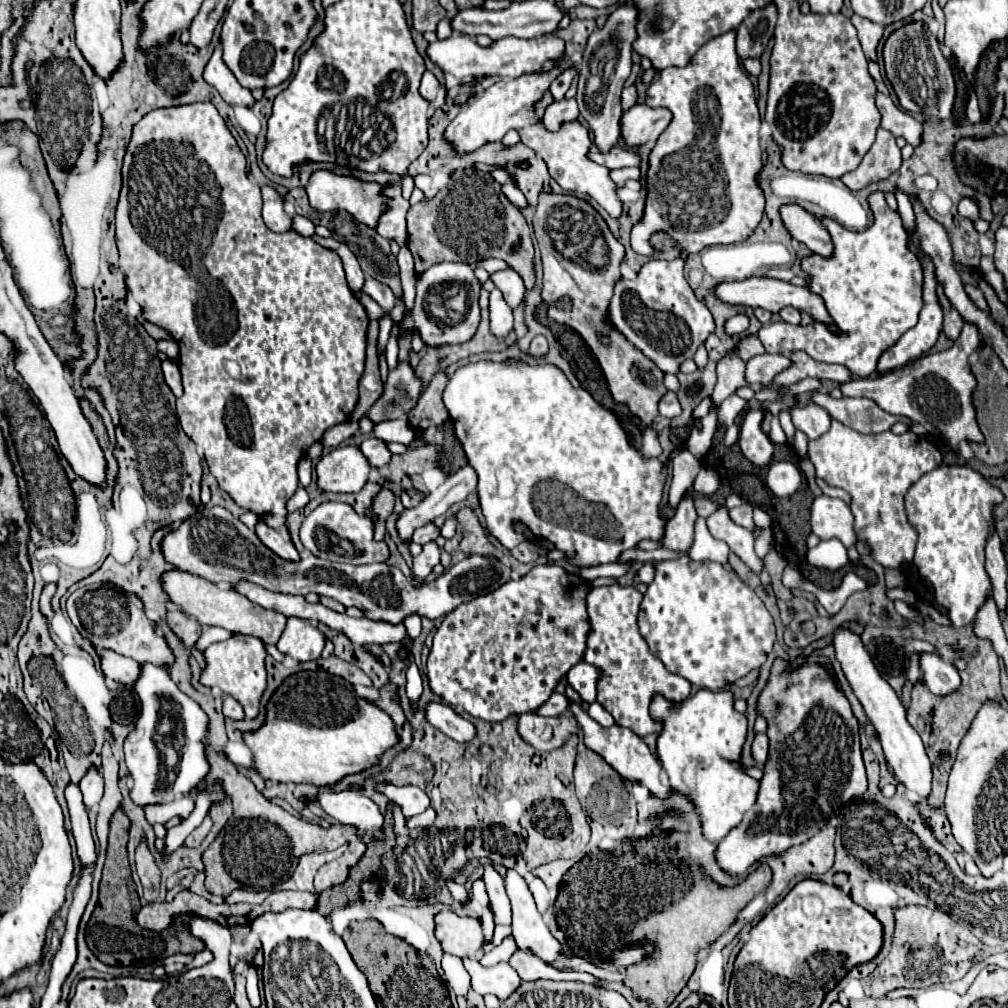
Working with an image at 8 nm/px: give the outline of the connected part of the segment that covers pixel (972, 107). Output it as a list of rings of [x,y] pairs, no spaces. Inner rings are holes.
[[[974,91],[969,95],[968,105],[966,105],[966,117],[970,123],[978,123],[982,119],[982,113],[980,113],[978,98]]]

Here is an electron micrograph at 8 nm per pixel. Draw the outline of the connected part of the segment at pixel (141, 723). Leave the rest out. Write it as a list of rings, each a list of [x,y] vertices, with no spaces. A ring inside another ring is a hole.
[[[150,663],[142,665],[142,675],[134,689],[140,695],[142,713],[134,731],[124,741],[126,767],[134,781],[130,787],[130,799],[138,807],[146,807],[156,803],[170,803],[176,797],[196,793],[210,773],[210,763],[206,757],[208,715],[196,701],[192,701],[176,687],[168,671],[162,667]],[[160,743],[168,743],[168,755],[162,753]],[[160,775],[164,775],[162,781]]]

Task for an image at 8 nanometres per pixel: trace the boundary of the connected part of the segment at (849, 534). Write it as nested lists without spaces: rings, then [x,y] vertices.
[[[820,495],[810,507],[810,529],[820,539],[840,539],[846,547],[856,543],[854,519],[842,499]]]

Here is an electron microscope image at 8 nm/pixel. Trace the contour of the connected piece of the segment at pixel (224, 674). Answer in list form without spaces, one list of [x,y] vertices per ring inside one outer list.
[[[234,635],[228,641],[222,643],[212,643],[204,651],[208,667],[202,671],[202,683],[206,687],[218,687],[224,691],[224,695],[234,697],[246,711],[248,719],[256,719],[260,711],[260,697],[266,691],[266,667],[264,667],[264,657],[266,649],[264,643],[256,637],[246,637],[246,635]]]

